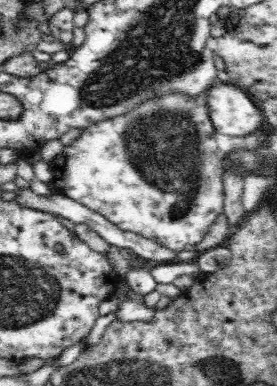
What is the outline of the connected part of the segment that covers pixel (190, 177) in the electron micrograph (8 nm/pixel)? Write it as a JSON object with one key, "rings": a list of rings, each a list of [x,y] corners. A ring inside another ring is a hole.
{"rings":[[[165,95],[159,99],[153,99],[145,105],[141,105],[137,111],[131,111],[127,115],[119,115],[114,119],[109,119],[94,125],[91,125],[86,131],[79,135],[78,139],[73,142],[70,147],[64,149],[61,156],[58,156],[51,163],[51,170],[53,170],[52,182],[57,188],[58,194],[69,197],[81,203],[85,207],[100,213],[109,223],[116,225],[123,231],[131,231],[134,234],[142,235],[167,249],[170,249],[173,254],[179,254],[185,249],[189,249],[191,245],[197,245],[203,241],[207,229],[211,227],[213,221],[219,213],[223,213],[224,208],[224,184],[223,179],[217,172],[217,165],[220,163],[217,157],[218,146],[215,140],[215,129],[213,123],[208,116],[208,107],[199,107],[195,101],[191,99],[181,99],[175,95]]]}

